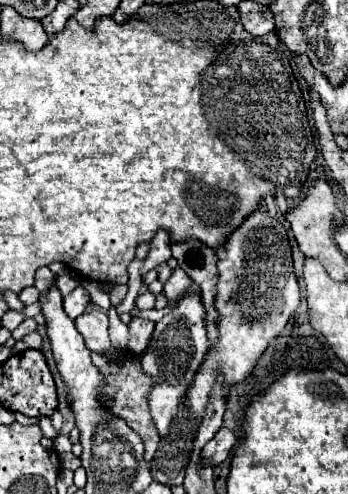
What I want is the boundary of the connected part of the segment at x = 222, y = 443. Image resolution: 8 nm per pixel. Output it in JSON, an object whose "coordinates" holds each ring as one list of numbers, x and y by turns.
{"coordinates":[[220,428,220,432,204,446,202,464,210,464,210,466,222,464,228,458,234,444,236,444,234,432,228,430,228,428]]}

